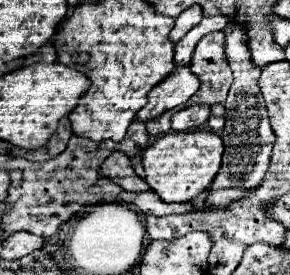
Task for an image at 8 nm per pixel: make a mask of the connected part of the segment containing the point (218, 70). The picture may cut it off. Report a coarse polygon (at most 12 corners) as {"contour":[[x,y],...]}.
{"contour":[[224,34],[200,40],[192,74],[200,88],[186,106],[224,102],[232,70]]}

